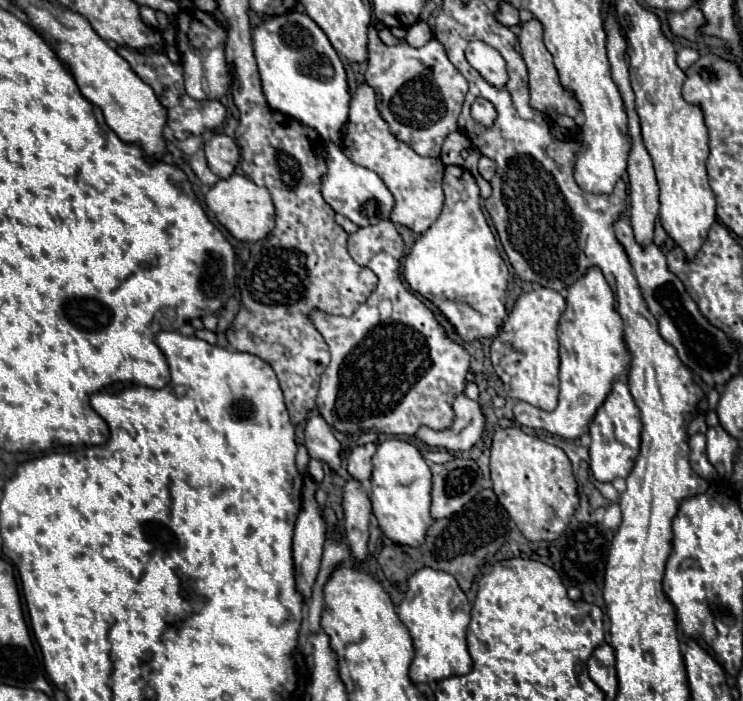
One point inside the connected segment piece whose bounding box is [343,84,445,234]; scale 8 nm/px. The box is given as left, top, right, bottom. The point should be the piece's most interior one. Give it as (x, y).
(415, 181)

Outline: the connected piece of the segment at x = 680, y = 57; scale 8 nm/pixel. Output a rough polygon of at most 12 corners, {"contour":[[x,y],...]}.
{"contour":[[683,48],[677,54],[677,66],[687,70],[699,54],[693,48]]}

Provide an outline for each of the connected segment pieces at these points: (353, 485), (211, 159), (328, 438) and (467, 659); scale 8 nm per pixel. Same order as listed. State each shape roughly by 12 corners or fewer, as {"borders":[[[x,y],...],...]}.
{"borders":[[[363,482],[343,486],[347,544],[367,556],[371,500]],[[225,134],[205,142],[211,172],[223,180],[241,158],[237,142]],[[321,416],[305,426],[305,446],[331,470],[341,468],[341,444]],[[423,568],[399,604],[413,684],[471,670],[469,602]]]}

